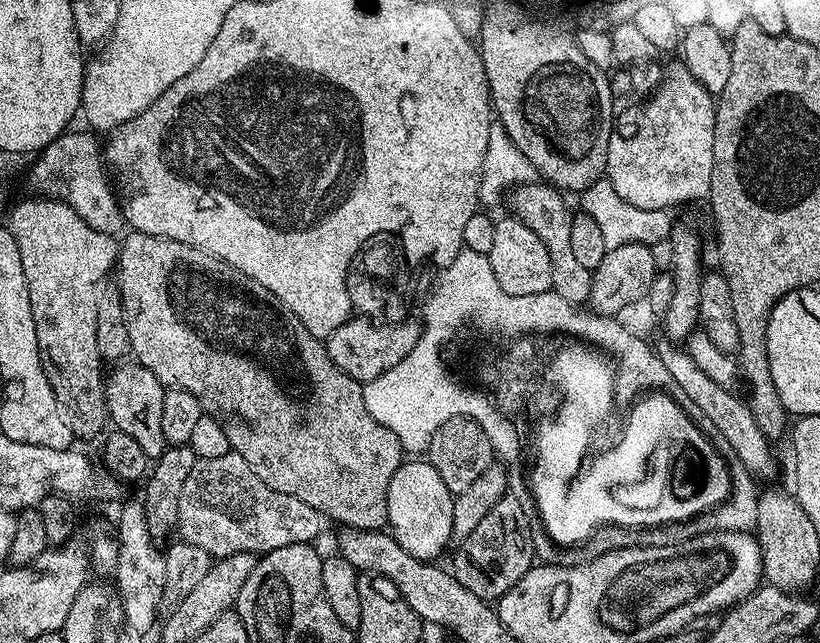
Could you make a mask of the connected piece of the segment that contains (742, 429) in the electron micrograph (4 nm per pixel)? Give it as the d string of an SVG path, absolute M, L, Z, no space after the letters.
M668 348L659 355L666 369L670 370L673 385L676 388L680 387L685 398L720 431L721 438L728 440L729 446L736 451L737 458L749 468L748 472L756 478L774 475L776 456L772 453L773 445L768 436L762 434L762 430L758 430L758 422L754 422L754 414L748 409L747 399L739 400L734 393L727 392L718 381L711 380L686 353Z

